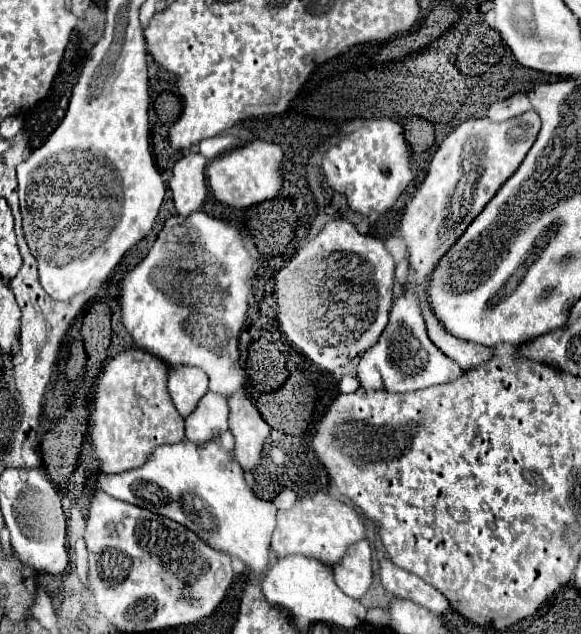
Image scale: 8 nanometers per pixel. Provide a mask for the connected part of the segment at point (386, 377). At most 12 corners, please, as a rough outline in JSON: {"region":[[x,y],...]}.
{"region":[[409,272],[363,390],[415,392],[463,370],[431,342]]}

